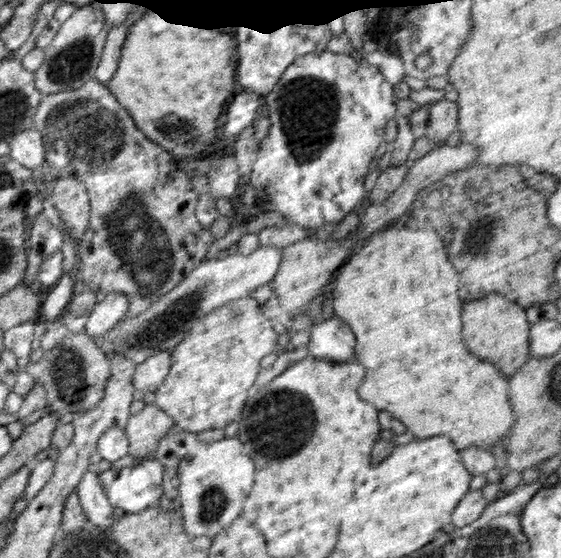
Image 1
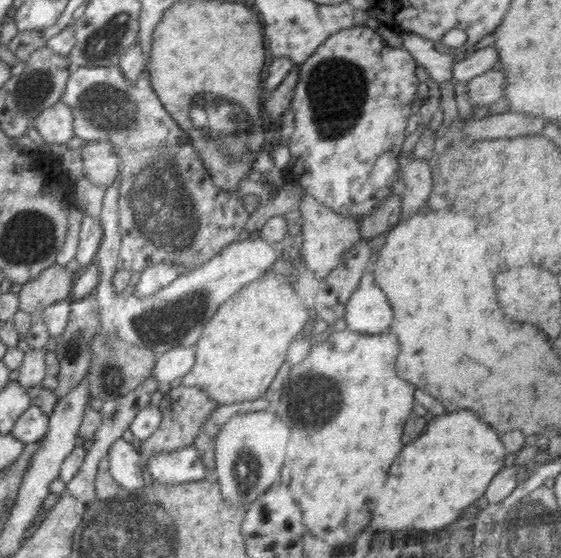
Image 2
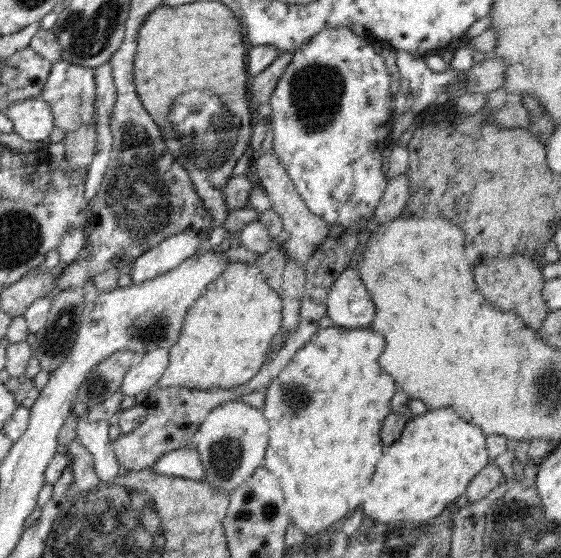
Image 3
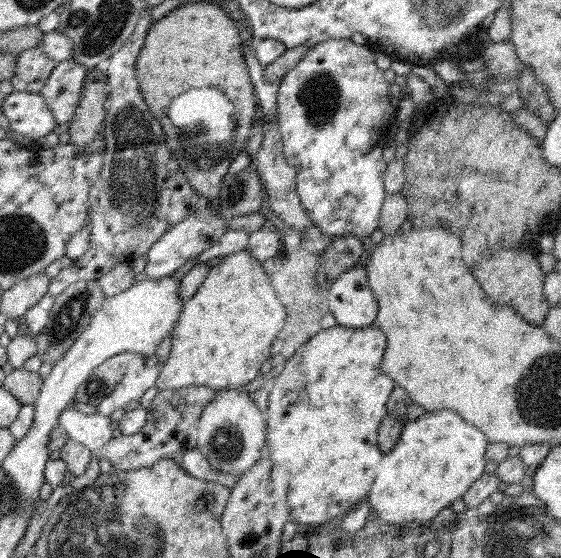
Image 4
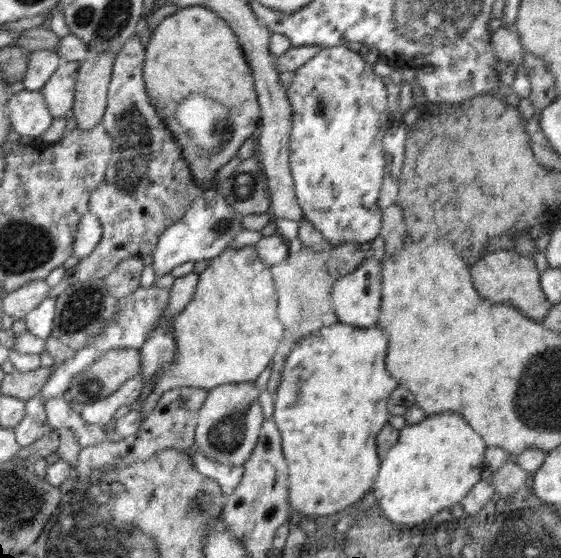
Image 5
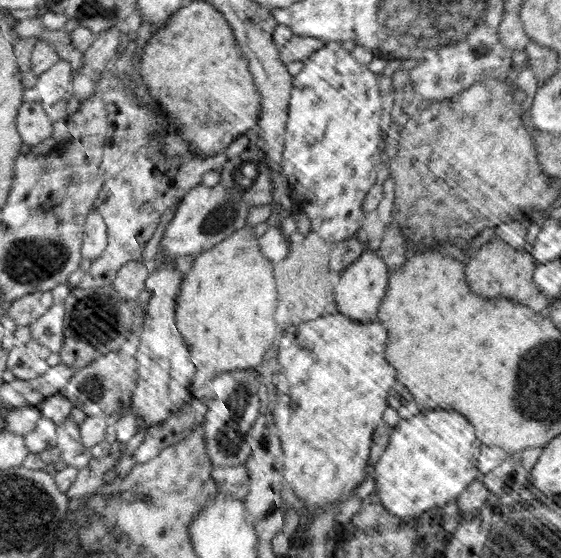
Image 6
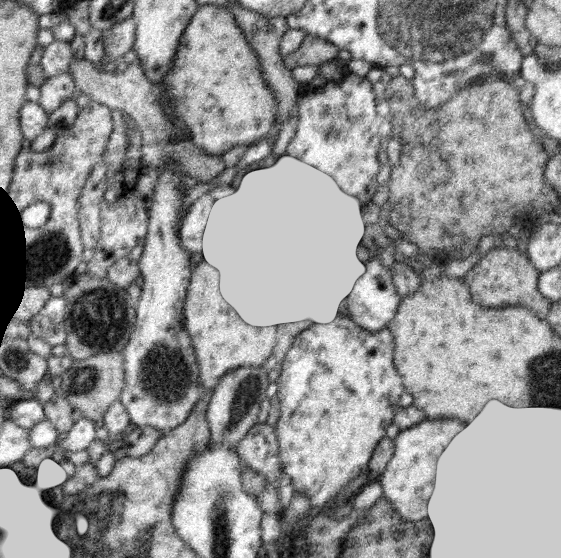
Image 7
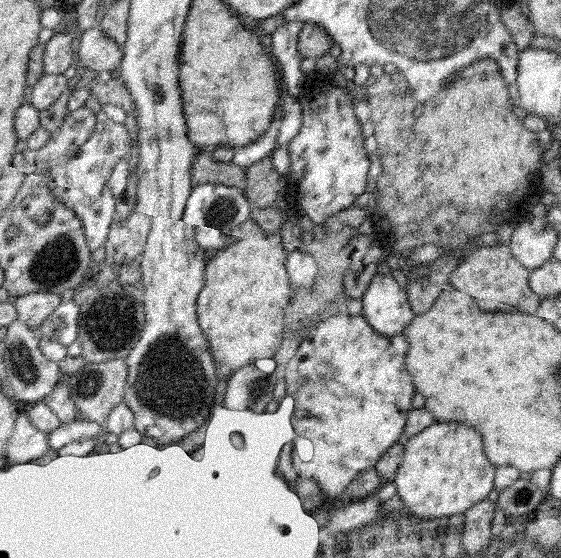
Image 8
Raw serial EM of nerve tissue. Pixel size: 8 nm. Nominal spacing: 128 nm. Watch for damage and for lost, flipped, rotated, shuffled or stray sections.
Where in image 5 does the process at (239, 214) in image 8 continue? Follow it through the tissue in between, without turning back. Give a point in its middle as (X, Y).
(209, 225)

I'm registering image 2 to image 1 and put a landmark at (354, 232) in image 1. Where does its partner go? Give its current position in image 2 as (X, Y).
(383, 206)

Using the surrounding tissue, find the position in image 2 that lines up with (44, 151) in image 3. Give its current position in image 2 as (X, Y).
(66, 151)

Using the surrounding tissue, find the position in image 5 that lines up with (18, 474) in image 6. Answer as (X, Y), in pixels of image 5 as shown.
(14, 467)

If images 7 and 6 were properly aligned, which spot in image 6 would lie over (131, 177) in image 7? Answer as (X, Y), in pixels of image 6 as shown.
(127, 170)

